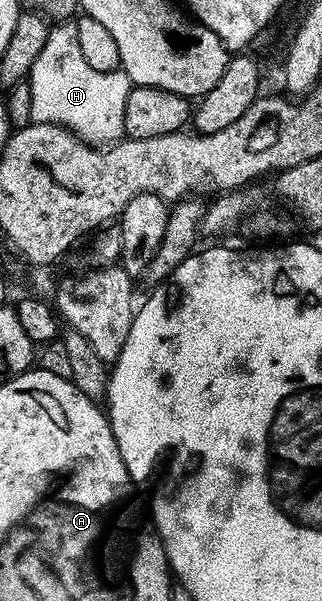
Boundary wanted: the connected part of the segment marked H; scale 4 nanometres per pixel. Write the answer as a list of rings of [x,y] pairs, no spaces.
[[[74,22],[50,29],[45,46],[33,62],[29,83],[34,123],[59,124],[92,146],[110,146],[123,136],[125,98],[131,93],[131,80],[122,70],[102,72],[85,62],[81,46],[77,46]]]

